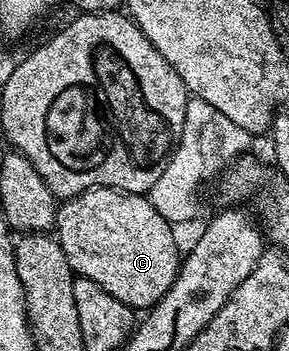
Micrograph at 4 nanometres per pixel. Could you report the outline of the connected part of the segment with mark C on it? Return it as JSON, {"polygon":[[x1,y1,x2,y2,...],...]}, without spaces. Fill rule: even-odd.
{"polygon":[[93,187,72,199,65,200,58,208,56,238,68,257,68,265,75,276,96,281,100,289,112,293,131,309,149,309,168,293,172,281,178,275,180,251,174,240,175,228,160,215,146,195,131,195,114,191,111,187]]}

